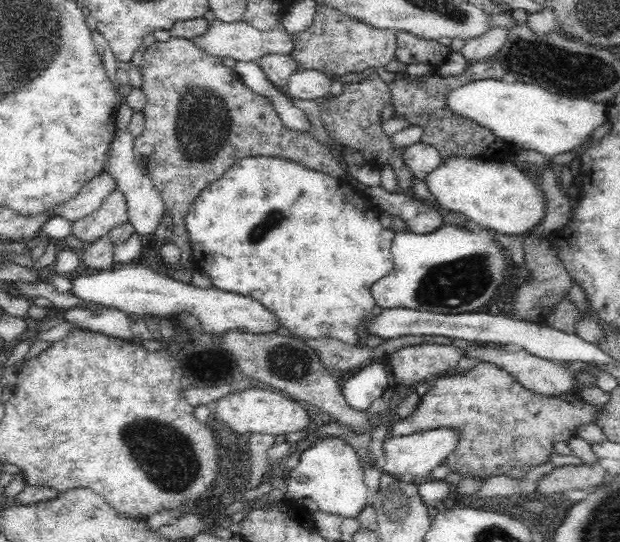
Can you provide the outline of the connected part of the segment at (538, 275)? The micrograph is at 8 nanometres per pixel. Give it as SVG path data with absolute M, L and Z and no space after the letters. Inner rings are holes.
M541 226L524 232L522 244L525 252L525 268L531 272L533 280L528 280L527 284L517 289L513 297L513 306L521 320L538 323L546 319L552 308L558 306L560 300L568 294L572 286L572 278L568 276L564 264L560 264L560 260L556 260L556 252L552 252L547 235L541 232Z

